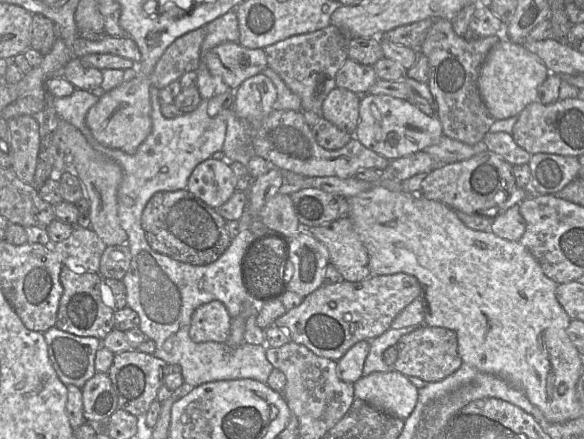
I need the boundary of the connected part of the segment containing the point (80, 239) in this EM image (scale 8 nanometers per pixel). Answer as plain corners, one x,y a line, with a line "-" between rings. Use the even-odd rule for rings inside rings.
74,227
67,239
52,247
63,265
81,272
97,273
107,245
92,229

